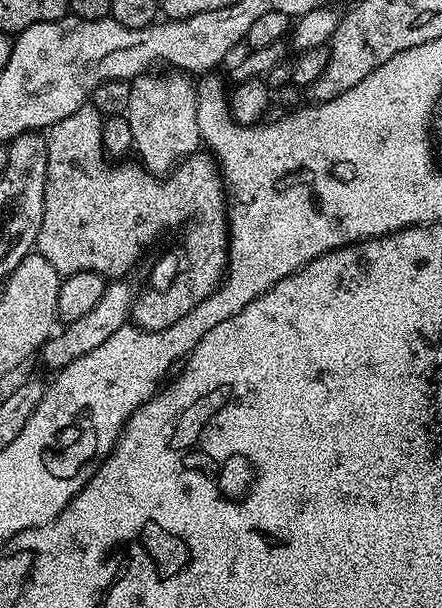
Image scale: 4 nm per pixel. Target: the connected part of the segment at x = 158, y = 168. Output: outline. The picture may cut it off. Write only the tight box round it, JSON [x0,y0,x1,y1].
[125,71,200,174]

